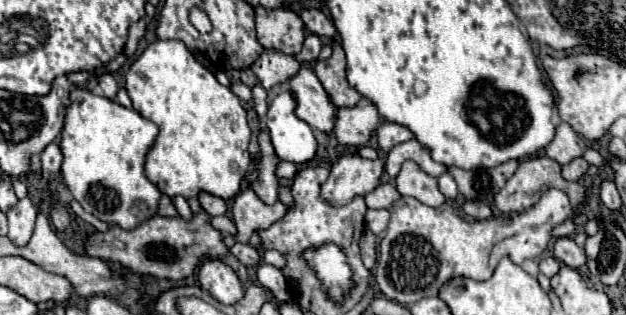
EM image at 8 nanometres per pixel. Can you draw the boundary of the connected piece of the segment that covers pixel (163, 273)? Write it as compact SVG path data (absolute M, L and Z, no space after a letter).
M206 212L194 216L190 222L182 218L164 218L156 214L132 230L112 226L106 232L92 232L84 236L84 250L86 254L102 260L116 260L138 274L180 280L194 272L200 260L208 256L208 248L226 248L222 242L222 234L214 230L208 224L208 220L210 216Z

